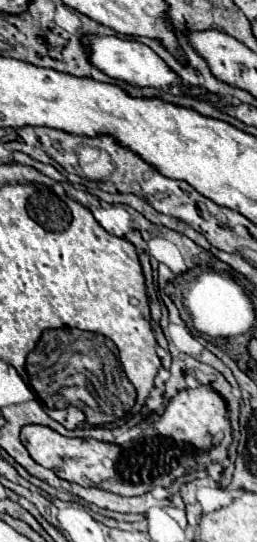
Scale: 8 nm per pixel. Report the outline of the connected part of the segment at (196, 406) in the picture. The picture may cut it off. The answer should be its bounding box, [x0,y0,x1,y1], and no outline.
[20,385,232,495]

